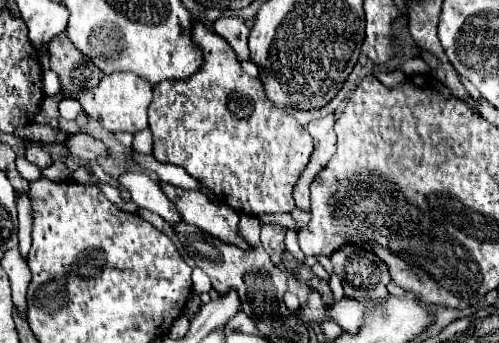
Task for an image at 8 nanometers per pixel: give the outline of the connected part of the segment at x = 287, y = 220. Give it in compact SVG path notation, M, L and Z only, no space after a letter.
M276 214L276 216L262 216L260 222L272 222L272 224L280 224L284 228L290 228L290 230L296 230L296 222L290 214Z

